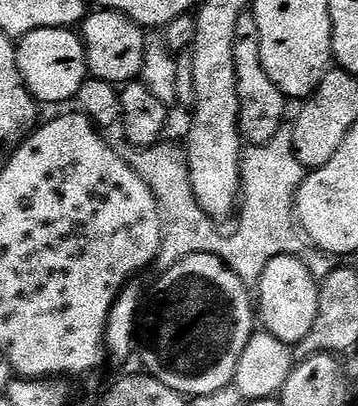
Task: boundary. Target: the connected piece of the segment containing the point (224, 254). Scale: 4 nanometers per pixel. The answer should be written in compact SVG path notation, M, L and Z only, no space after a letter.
M283 129L272 137L272 141L259 147L245 148L240 206L230 232L204 213L196 201L190 180L190 164L186 161L183 148L162 146L139 147L130 153L134 155L125 156L127 165L142 178L148 189L152 189L158 202L158 212L162 215L162 244L156 260L159 268L171 267L189 255L215 255L248 289L257 288L258 279L268 261L281 255L299 259L310 276L319 281L334 271L335 260L320 248L308 245L296 226L296 200L304 178L304 168L294 152L293 130Z

